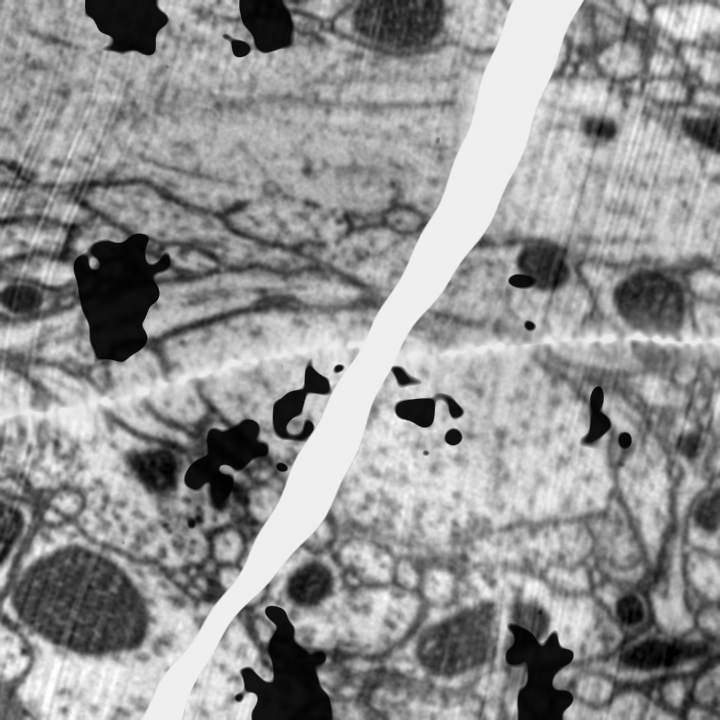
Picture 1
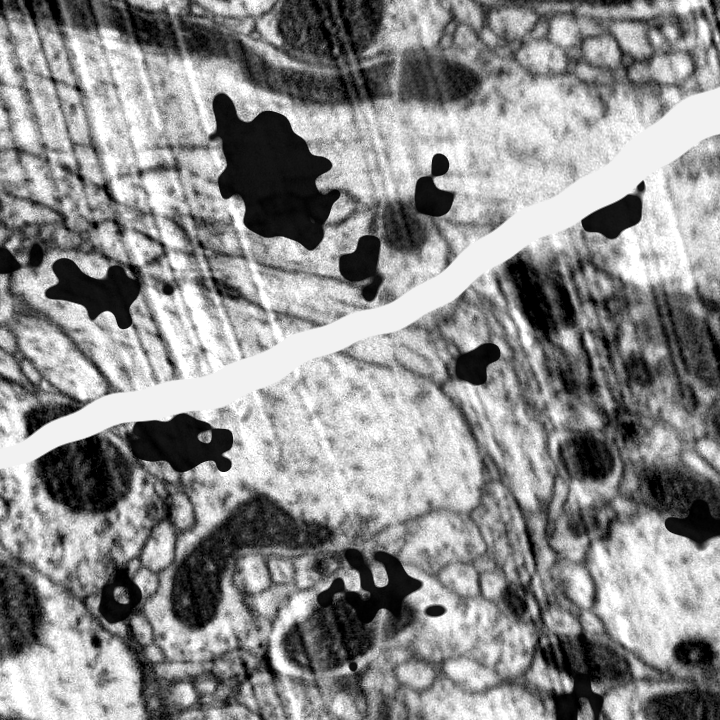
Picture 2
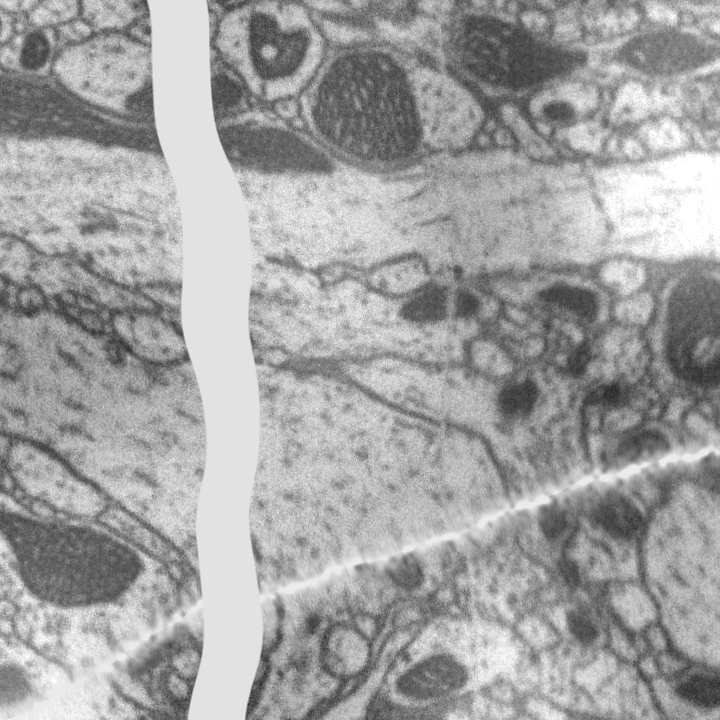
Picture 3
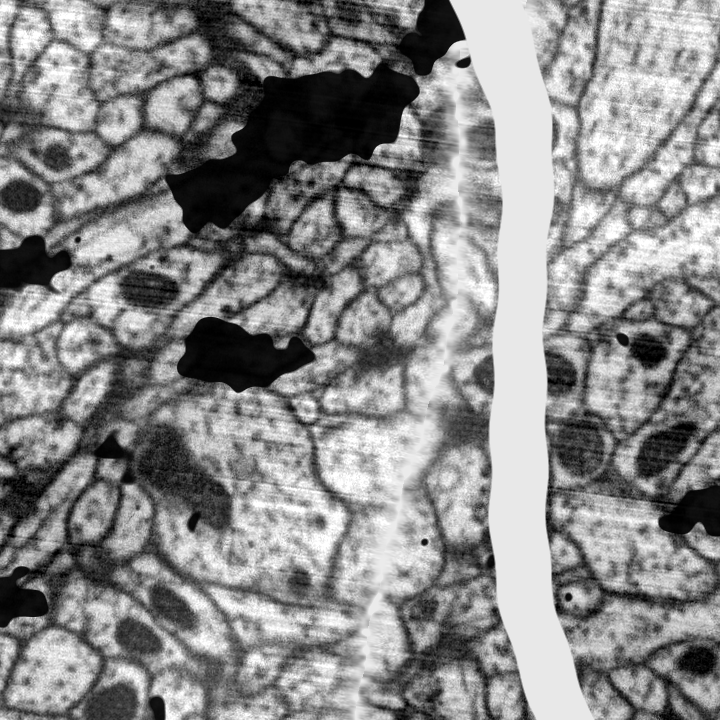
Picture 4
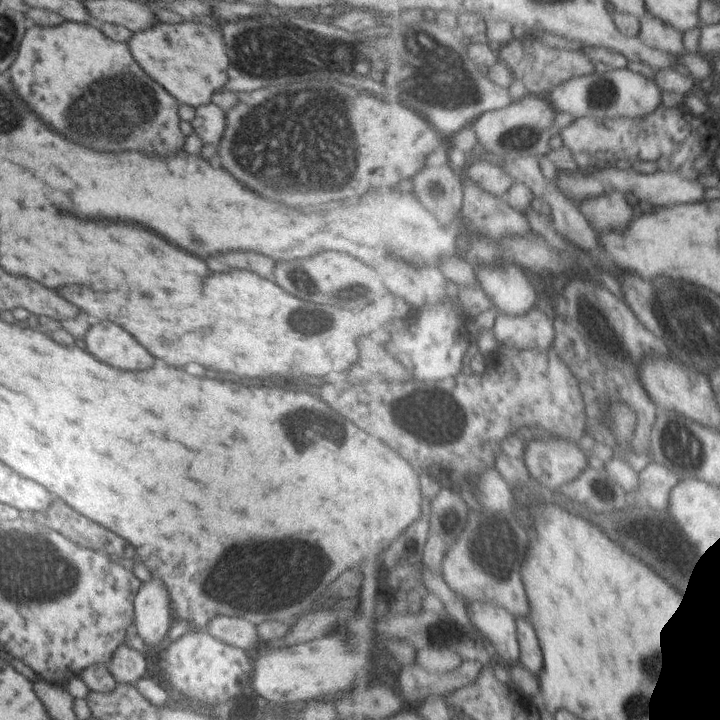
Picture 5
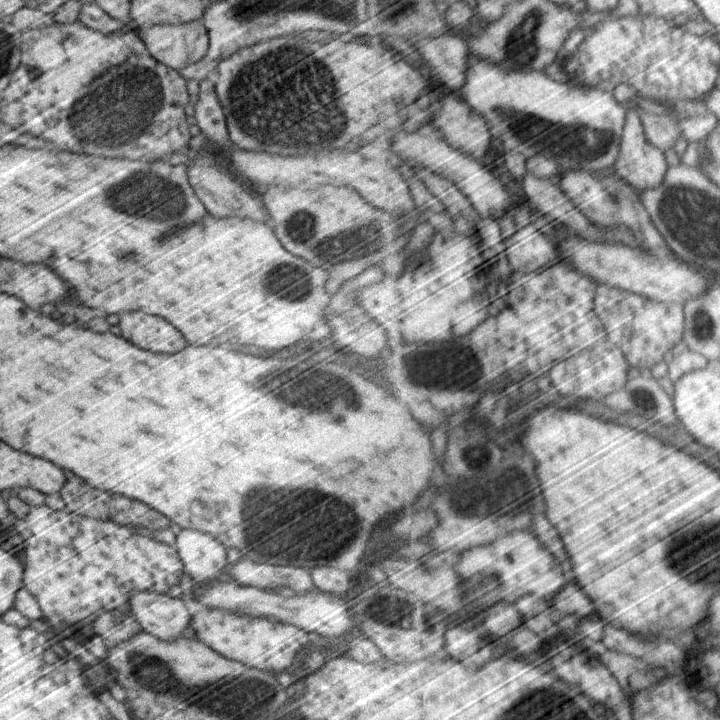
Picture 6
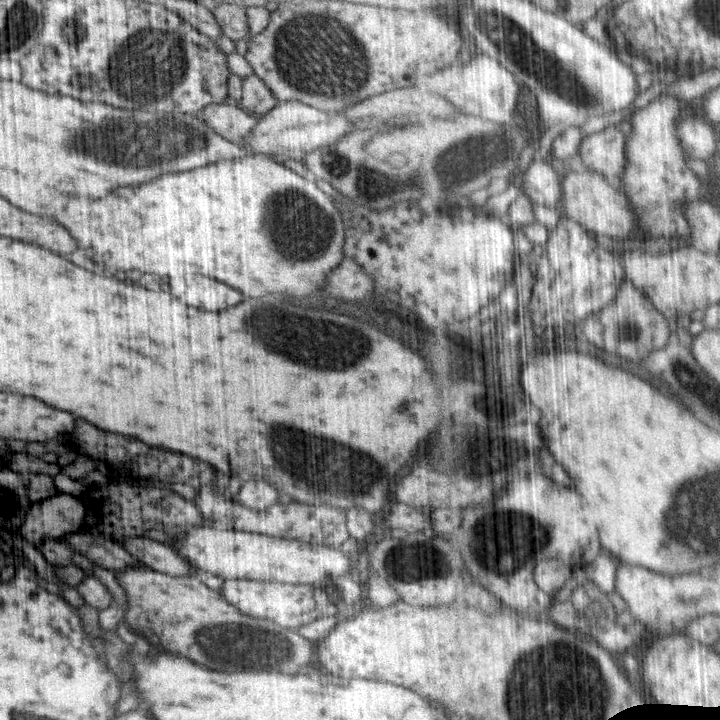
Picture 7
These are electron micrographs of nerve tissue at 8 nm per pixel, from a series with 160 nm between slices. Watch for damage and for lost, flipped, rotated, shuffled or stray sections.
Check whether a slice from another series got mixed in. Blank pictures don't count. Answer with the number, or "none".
4

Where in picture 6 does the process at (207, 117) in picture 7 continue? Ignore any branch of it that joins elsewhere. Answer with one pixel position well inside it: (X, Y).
(222, 196)

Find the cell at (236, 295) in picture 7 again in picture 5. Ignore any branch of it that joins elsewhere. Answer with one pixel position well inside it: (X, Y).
(107, 341)

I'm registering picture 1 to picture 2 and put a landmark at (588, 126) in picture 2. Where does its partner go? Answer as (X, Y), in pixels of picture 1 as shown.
(696, 155)

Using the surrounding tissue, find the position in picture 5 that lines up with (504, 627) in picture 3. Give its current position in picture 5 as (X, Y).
(401, 642)

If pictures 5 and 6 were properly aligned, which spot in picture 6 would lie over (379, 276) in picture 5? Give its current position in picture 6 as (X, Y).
(389, 231)

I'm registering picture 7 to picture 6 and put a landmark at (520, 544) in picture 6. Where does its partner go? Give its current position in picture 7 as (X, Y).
(559, 505)

